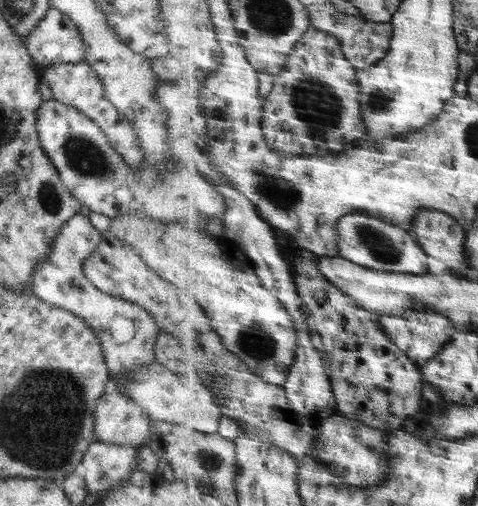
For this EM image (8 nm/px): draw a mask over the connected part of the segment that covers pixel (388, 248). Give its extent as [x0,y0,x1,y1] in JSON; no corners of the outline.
[338,212,429,274]

